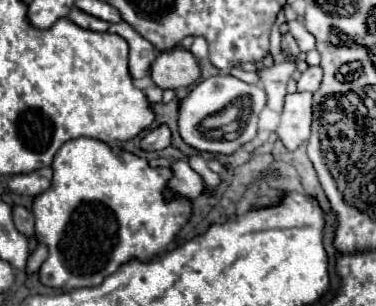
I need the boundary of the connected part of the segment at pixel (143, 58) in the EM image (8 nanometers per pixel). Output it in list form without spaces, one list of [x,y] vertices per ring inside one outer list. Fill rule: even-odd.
[[[127,22],[111,24],[109,32],[119,34],[129,44],[129,74],[131,74],[131,78],[147,76],[149,66],[157,56],[157,50],[151,46],[151,42],[145,40],[141,34],[137,34]]]

